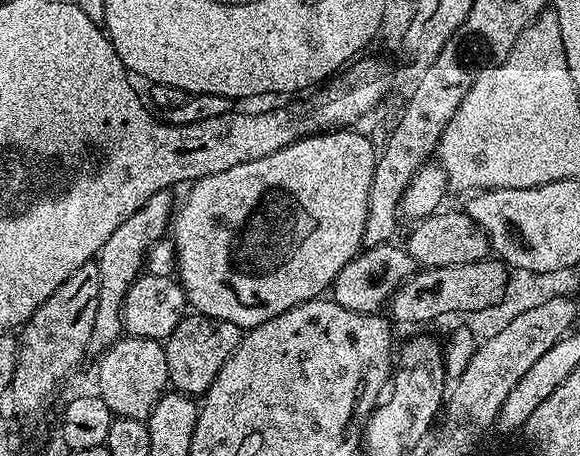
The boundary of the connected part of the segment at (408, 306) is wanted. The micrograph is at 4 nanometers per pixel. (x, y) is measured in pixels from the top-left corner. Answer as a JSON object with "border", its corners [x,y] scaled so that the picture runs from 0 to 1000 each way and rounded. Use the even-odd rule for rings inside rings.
{"border":[[[834,568],[816,577],[788,577],[781,586],[724,588],[702,614],[671,662],[676,706],[695,713],[729,713],[755,695],[828,682],[864,664],[872,638],[876,583],[859,568]]]}

